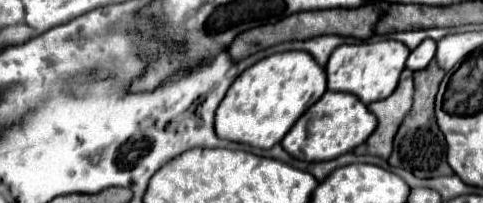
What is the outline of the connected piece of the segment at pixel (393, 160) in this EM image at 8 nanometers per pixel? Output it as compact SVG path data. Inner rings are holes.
M435 61L427 65L423 71L415 71L415 95L413 95L413 107L409 115L403 119L395 141L393 141L393 153L389 157L391 167L403 167L411 171L417 177L439 177L439 175L453 175L453 169L445 161L445 139L443 133L439 131L435 123L435 113L433 113L433 103L435 103L435 93L437 87L443 79L445 71L437 67Z

